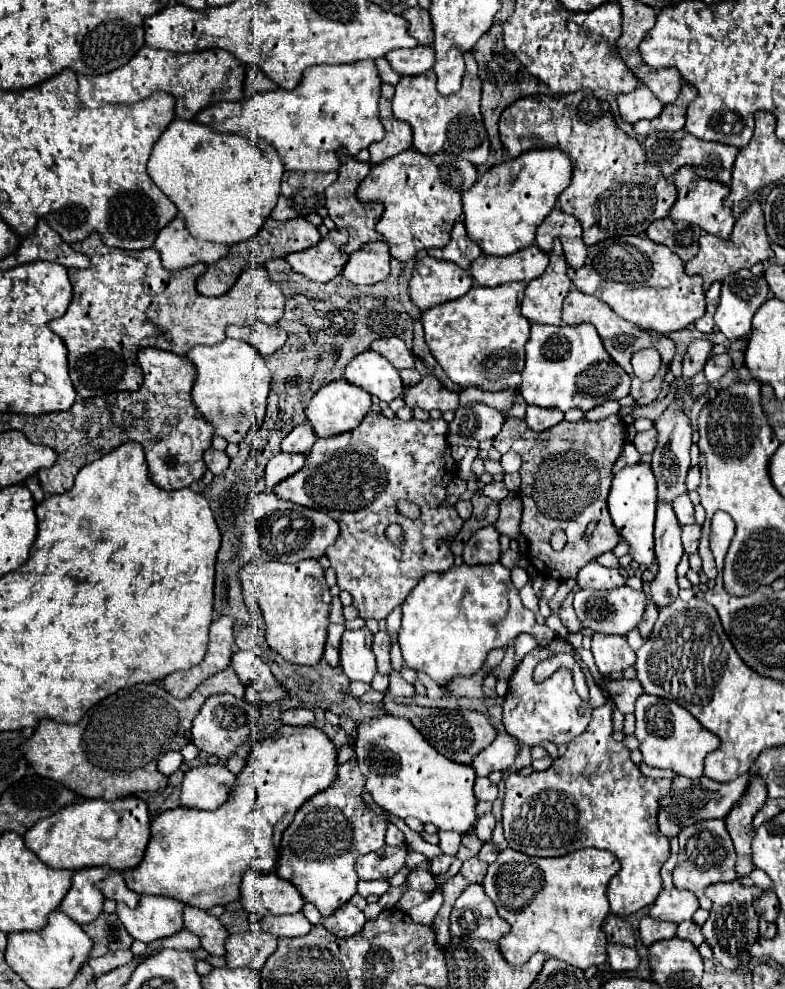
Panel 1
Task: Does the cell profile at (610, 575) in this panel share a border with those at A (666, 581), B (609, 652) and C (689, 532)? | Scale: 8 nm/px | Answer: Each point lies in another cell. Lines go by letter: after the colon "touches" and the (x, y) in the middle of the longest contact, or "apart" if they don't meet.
A: apart
B: apart
C: apart

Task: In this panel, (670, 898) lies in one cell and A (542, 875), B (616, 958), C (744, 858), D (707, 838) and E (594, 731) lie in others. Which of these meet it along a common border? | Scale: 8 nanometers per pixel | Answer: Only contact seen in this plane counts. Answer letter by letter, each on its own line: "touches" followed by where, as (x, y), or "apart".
A: apart
B: apart
C: apart
D: touches (690, 891)
E: touches (656, 897)

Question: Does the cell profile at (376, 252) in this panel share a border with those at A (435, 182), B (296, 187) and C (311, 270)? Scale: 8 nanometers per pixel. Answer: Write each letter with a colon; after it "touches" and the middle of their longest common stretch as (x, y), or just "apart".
A: touches (388, 248)
B: apart
C: touches (344, 264)

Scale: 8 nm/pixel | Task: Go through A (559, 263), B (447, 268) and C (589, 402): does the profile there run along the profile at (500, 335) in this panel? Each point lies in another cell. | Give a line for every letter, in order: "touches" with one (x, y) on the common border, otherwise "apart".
A: touches (520, 306)
B: touches (450, 300)
C: touches (525, 355)

